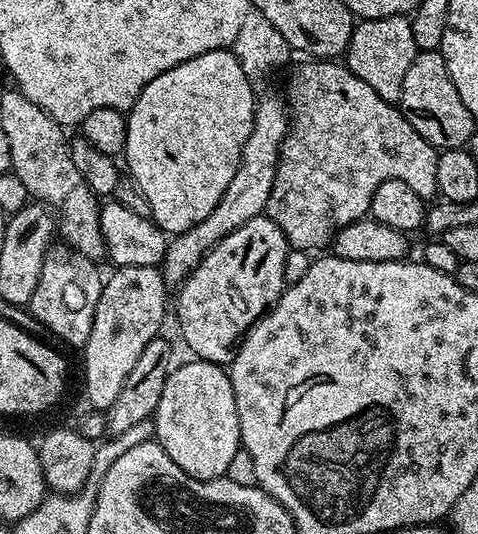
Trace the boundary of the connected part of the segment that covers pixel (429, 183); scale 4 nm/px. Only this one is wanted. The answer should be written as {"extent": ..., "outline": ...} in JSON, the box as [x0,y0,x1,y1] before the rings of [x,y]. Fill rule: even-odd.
{"extent":[265,60,440,253],"outline":[[[333,60],[302,62],[306,63],[291,73],[288,83],[290,131],[282,143],[282,152],[278,154],[278,168],[265,214],[280,225],[293,250],[318,253],[333,244],[334,235],[344,225],[369,216],[372,197],[384,181],[404,181],[423,201],[431,200],[429,198],[433,198],[438,189],[436,161],[440,153],[412,128],[395,104],[384,101],[376,89],[360,81],[360,77],[356,77],[345,64]]]}

